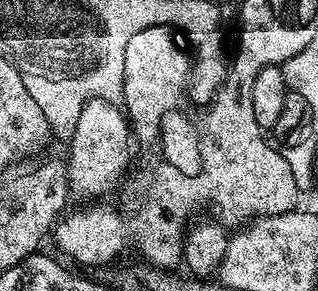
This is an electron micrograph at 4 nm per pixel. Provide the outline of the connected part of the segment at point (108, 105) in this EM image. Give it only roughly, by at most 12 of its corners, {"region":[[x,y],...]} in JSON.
{"region":[[114,102],[82,105],[67,141],[69,191],[103,198],[129,162]]}

